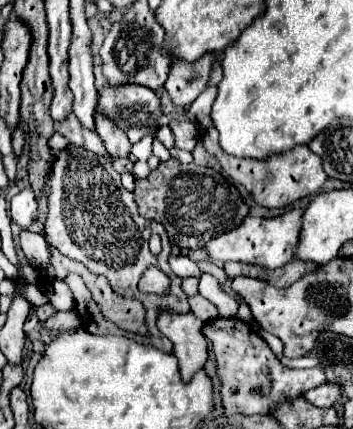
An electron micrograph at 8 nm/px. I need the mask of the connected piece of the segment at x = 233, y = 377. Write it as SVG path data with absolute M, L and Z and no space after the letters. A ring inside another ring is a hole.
M211 319L203 325L203 335L211 341L217 359L217 375L221 379L221 403L225 413L271 413L273 403L281 399L301 397L305 391L327 383L323 369L289 369L281 365L269 345L241 319ZM259 389L263 397L251 391Z

